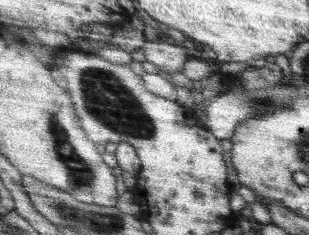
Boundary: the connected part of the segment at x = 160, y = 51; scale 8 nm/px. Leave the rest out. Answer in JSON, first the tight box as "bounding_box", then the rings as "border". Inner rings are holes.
{"bounding_box":[143,40,192,74],"border":[[[147,40],[143,46],[148,61],[158,66],[165,74],[183,72],[186,62],[192,58],[184,46]]]}

